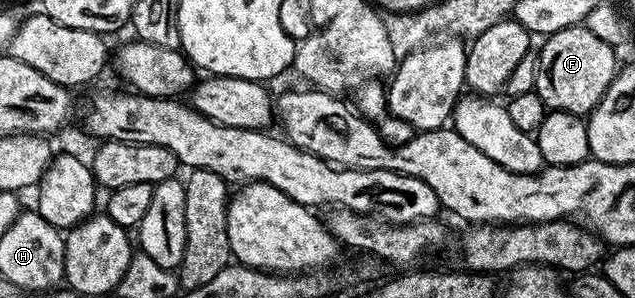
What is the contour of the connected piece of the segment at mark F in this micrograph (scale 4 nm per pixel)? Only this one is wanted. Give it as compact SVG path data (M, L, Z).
M584 24L564 27L561 31L548 35L542 42L545 43L542 44L541 51L536 51L535 54L535 93L544 100L549 110L588 115L599 104L603 92L607 92L611 80L617 75L618 51L595 36Z

